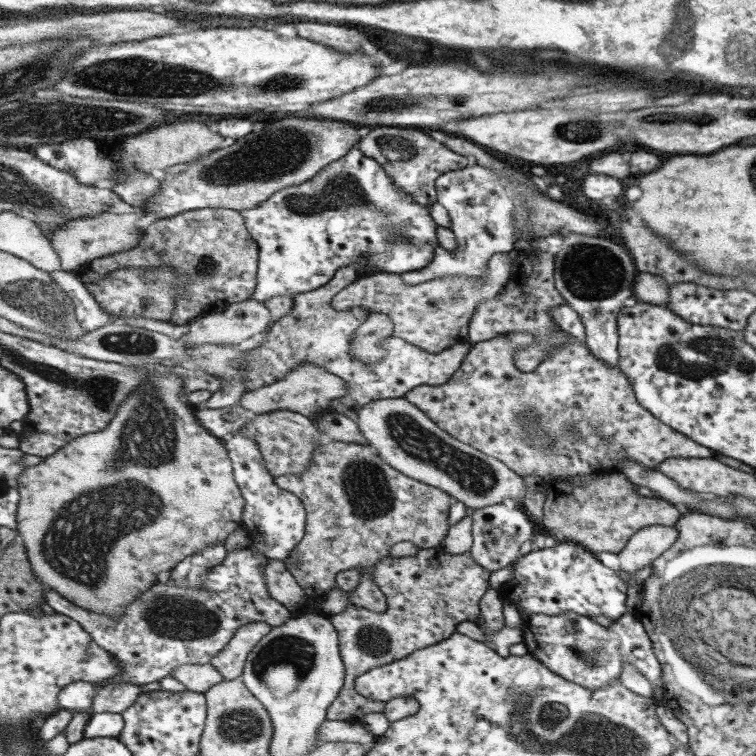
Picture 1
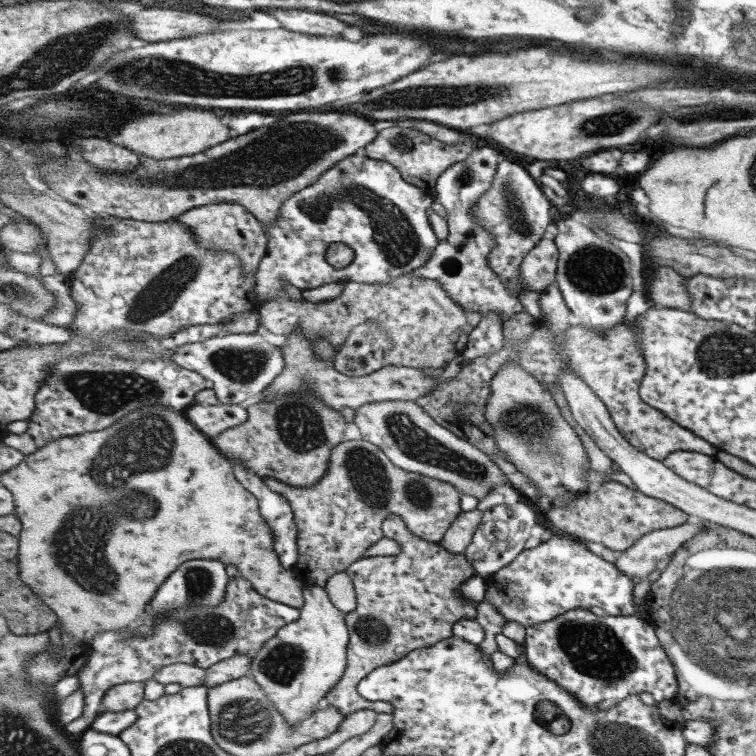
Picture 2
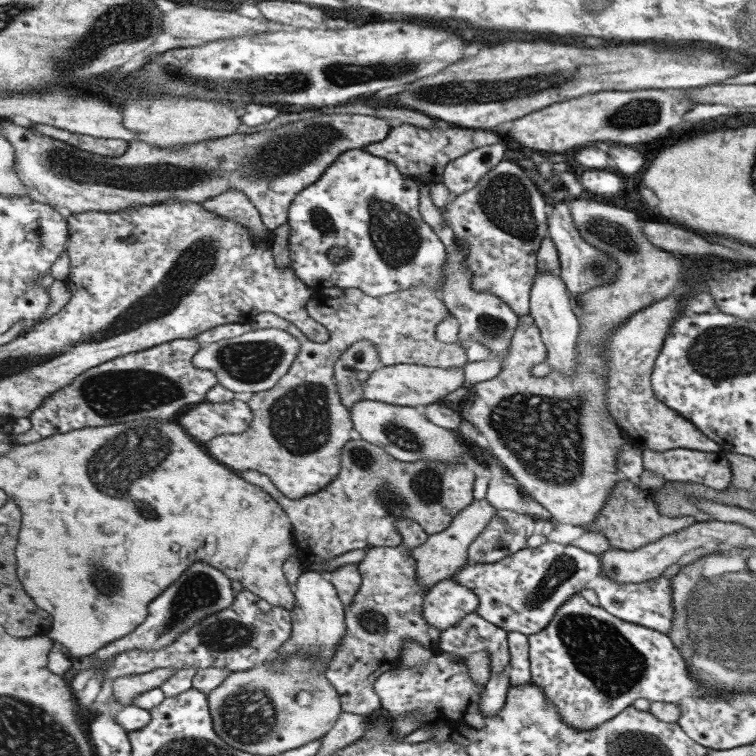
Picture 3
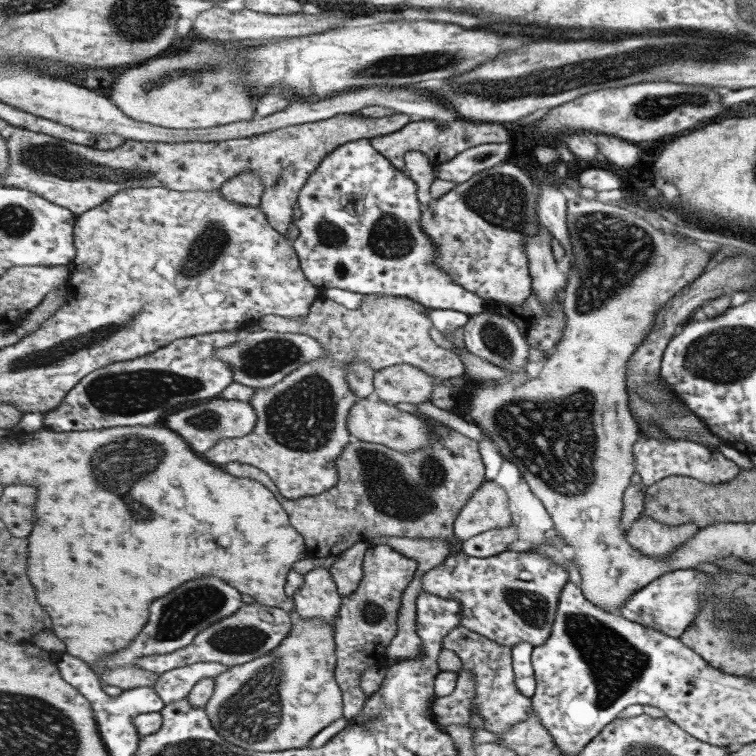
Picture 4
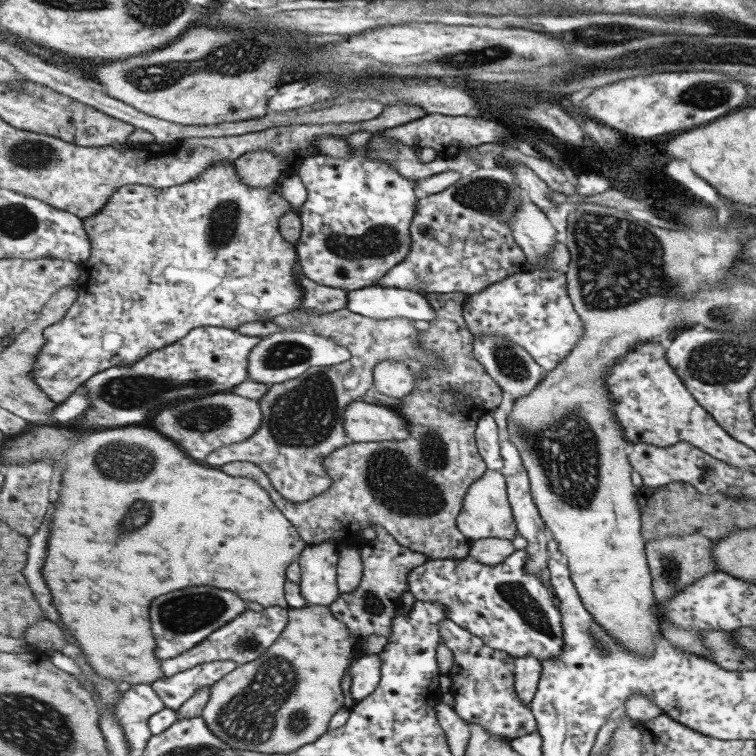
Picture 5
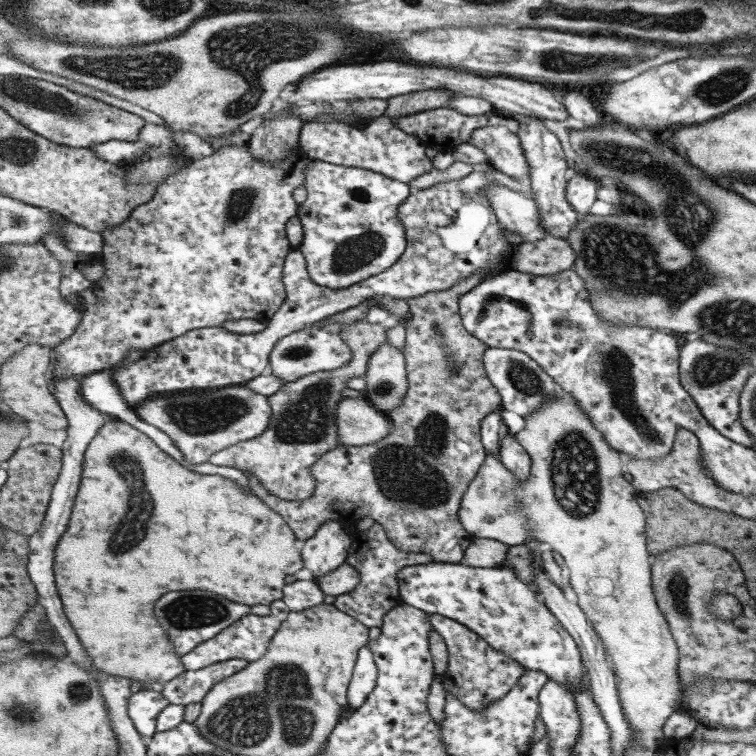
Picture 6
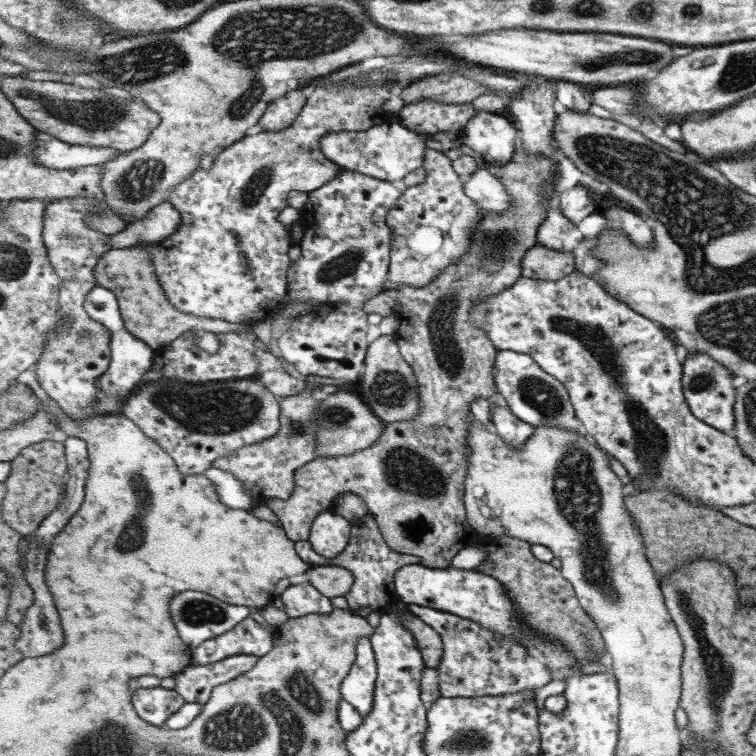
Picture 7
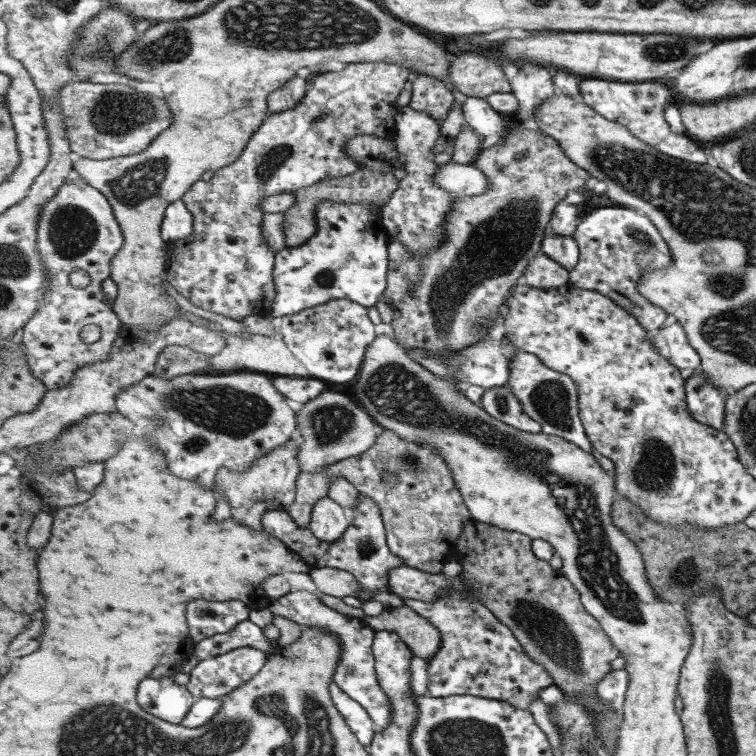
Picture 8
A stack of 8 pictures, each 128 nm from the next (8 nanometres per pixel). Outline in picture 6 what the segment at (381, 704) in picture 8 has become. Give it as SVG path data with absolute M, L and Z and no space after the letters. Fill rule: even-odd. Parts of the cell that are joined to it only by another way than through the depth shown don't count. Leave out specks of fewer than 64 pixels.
M311 578L298 579L291 584L286 584L282 598L292 612L301 612L314 606L321 606L325 599L326 594ZM367 646L360 650L359 661L355 665L352 682L348 689L348 704L354 710L361 708L378 682L378 666L373 652Z

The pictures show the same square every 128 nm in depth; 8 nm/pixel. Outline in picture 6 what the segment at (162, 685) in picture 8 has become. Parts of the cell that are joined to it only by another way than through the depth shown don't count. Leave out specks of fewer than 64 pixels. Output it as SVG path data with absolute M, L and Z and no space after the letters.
M140 690L133 693L129 703L129 714L143 736L154 736L159 715L172 702L155 690Z

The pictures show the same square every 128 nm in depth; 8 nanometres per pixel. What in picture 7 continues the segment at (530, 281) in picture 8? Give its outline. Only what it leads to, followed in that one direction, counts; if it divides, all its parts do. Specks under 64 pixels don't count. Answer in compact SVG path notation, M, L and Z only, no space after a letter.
M540 241L525 255L522 276L541 280L561 280L576 272L574 251L547 248Z

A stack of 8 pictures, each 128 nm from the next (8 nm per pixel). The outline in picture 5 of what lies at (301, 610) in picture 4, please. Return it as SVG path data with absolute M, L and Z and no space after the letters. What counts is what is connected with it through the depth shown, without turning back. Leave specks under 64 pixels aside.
M333 540L320 545L309 544L298 560L301 568L302 595L309 605L331 606L342 593L338 586L340 546Z

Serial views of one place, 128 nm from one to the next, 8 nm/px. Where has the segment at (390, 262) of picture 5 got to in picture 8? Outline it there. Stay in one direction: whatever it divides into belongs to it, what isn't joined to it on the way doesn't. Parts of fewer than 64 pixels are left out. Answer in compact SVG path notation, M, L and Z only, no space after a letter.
M374 202L320 203L318 231L300 247L285 247L276 254L276 300L271 316L287 316L335 299L348 298L367 308L383 300L390 271L389 232L384 225L383 204Z

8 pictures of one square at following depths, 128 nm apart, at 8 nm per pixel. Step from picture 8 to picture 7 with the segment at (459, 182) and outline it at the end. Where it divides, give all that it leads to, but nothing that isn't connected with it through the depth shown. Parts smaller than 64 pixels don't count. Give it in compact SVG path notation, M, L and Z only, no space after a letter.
M490 167L478 168L463 179L464 189L483 210L505 214L512 209L512 196Z

